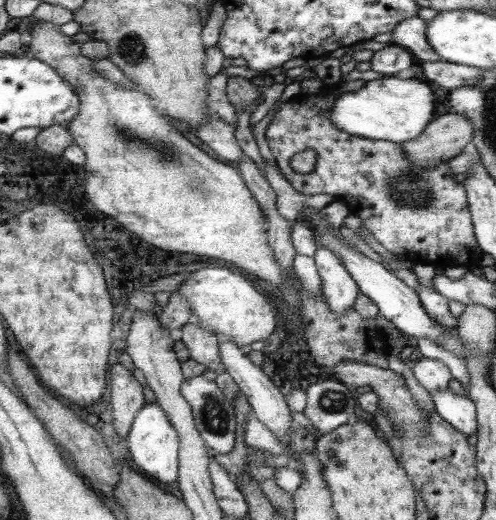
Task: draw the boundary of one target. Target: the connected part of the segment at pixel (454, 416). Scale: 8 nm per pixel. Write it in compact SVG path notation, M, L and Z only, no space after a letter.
M449 387L430 394L439 416L464 435L470 436L478 430L476 404L469 397L456 394Z

